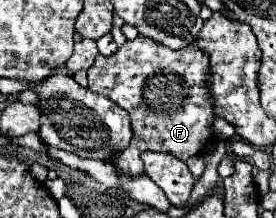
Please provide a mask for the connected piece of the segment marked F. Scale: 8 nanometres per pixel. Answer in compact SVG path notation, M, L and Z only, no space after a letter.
M146 36L128 40L110 58L98 56L88 68L88 88L96 94L108 96L126 112L140 110L140 116L132 116L134 136L130 146L120 152L112 164L128 176L144 174L140 154L144 150L176 154L180 160L202 154L208 140L214 136L210 120L214 118L212 100L206 88L208 80L208 54L196 44L180 50L170 50Z

